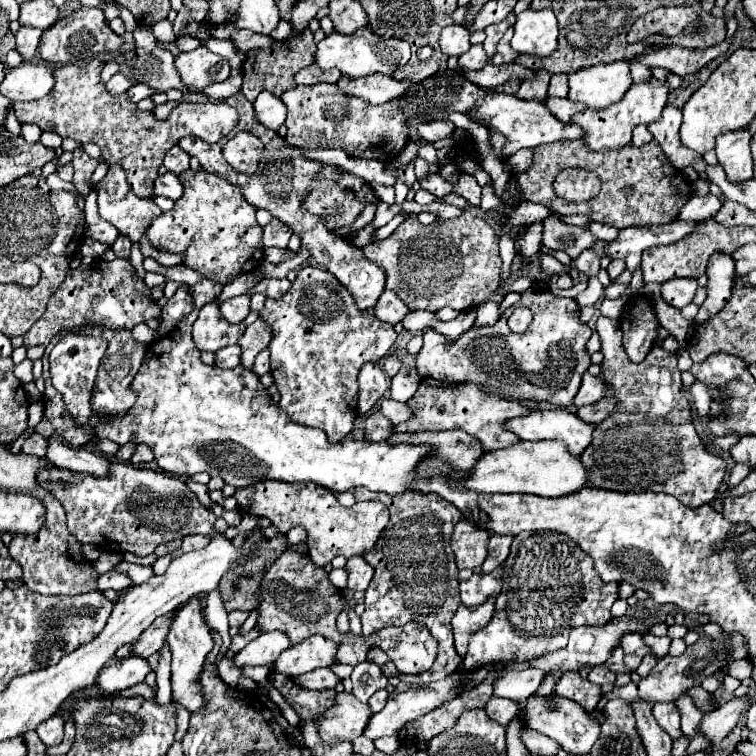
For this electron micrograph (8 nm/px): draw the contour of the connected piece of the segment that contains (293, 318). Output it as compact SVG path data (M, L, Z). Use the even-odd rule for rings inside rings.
M303 267L289 291L279 299L267 299L261 309L261 319L271 327L273 339L269 343L271 375L279 389L279 409L283 409L295 423L305 427L317 427L325 431L329 443L339 443L353 429L357 417L357 375L363 363L377 363L387 355L397 339L395 329L375 317L373 309L357 309L351 293L325 269Z

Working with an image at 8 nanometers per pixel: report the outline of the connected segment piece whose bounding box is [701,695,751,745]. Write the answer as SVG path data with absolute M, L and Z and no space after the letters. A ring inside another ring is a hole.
M745 695L745 697L733 697L731 701L715 707L709 715L703 717L701 731L709 739L711 745L723 741L723 737L735 727L739 715L747 709L749 703L751 703L749 695Z

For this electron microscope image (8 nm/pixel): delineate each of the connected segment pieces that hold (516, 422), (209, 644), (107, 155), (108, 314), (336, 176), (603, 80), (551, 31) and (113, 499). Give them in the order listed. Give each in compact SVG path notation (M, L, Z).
M565 409L533 411L531 415L513 419L513 423L509 423L509 431L525 441L557 439L567 443L575 455L581 455L587 449L595 427L595 423L583 423L575 413Z
M195 597L189 599L187 603L183 603L183 607L177 611L177 619L173 621L167 643L171 647L171 657L173 657L171 659L171 695L173 695L173 701L183 705L189 713L205 709L207 703L203 699L199 673L203 669L203 661L205 661L207 653L213 649L215 643L213 643L213 637L211 637L207 623L201 617L201 607L197 607Z
M93 59L87 65L63 65L55 69L57 87L53 87L45 99L13 103L13 111L19 123L39 125L41 131L55 131L61 137L71 137L79 143L95 143L101 149L105 163L117 163L125 169L127 181L139 197L155 197L153 183L157 179L157 169L163 163L165 153L177 145L181 137L195 135L205 143L217 143L237 127L239 115L227 103L179 103L167 121L159 121L153 113L139 111L137 105L129 101L127 93L107 93L105 83L101 81L103 65L101 59Z
M119 257L113 259L113 261L99 259L99 263L93 263L91 267L85 265L85 269L79 267L75 271L69 271L63 285L49 299L49 305L47 305L43 317L25 335L25 347L47 345L59 331L71 331L71 329L81 327L85 323L97 323L97 325L103 325L103 327L109 327L109 329L133 329L135 325L143 323L145 319L151 319L151 317L157 317L157 303L151 297L151 289L143 283L143 279L139 279L135 275L129 261L119 259Z
M323 165L321 169L321 175L315 179L313 183L313 191L305 197L305 207L311 211L311 213L321 213L325 215L325 207L335 207L335 213L331 215L325 215L327 219L327 227L329 231L337 229L337 227L343 227L343 225L351 225L355 221L355 217L361 213L363 205L369 203L369 201L377 201L377 197L373 195L371 189L365 187L365 181L357 175L351 175L347 171L343 173L337 173L337 167L335 165Z
M599 63L569 75L569 99L585 103L589 109L605 109L631 87L629 63Z
M549 9L521 11L517 15L513 29L515 29L515 35L511 39L511 47L517 53L545 57L545 55L551 55L557 47L559 27L553 11Z
M111 463L105 477L73 473L65 469L39 469L37 483L63 505L67 527L79 543L105 547L111 553L133 553L137 557L151 555L157 545L187 535L207 535L215 523L215 515L203 507L197 495L179 477L163 475L163 471L137 469L129 463Z

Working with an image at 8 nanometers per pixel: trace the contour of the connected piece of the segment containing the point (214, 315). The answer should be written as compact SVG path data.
M213 299L199 309L199 317L193 323L193 341L199 351L215 353L227 345L235 345L245 329L245 323L227 323L219 313L217 299Z

